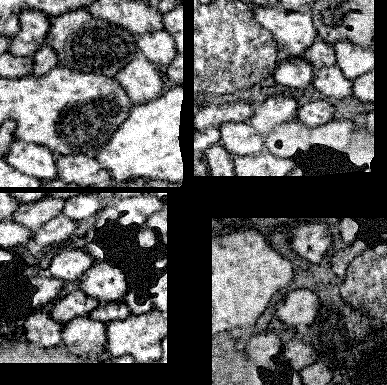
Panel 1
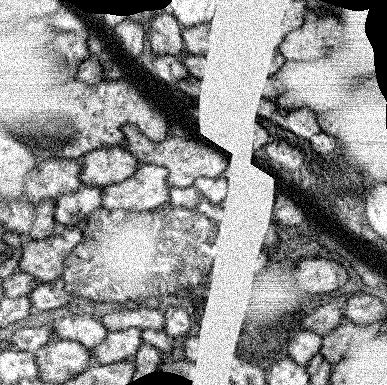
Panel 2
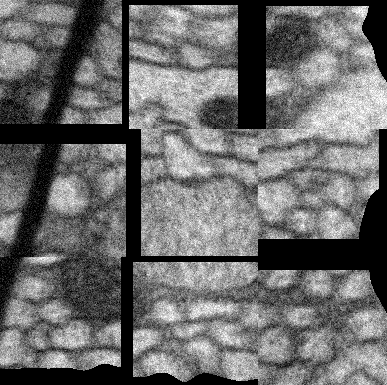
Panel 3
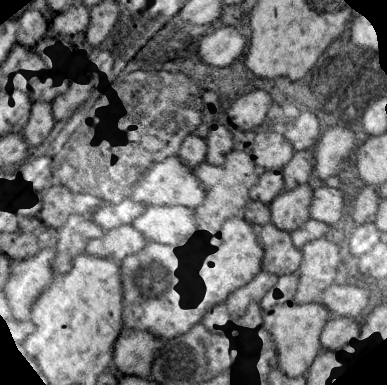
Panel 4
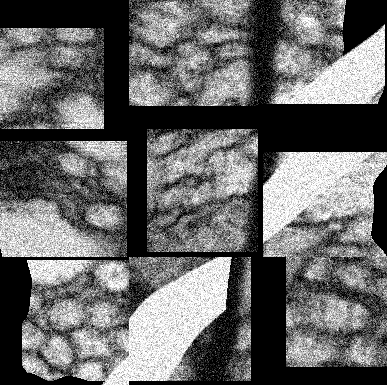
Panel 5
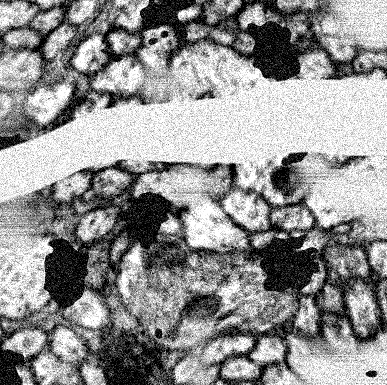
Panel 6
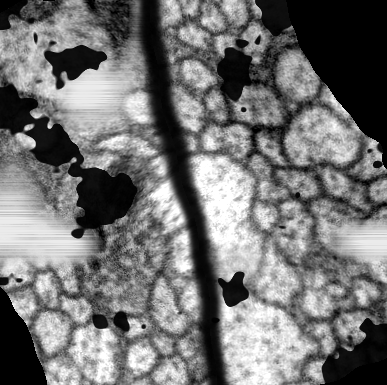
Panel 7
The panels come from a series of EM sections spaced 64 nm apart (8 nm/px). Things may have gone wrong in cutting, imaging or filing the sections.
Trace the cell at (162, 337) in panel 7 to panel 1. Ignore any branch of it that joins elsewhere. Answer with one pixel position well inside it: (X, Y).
(321, 55)

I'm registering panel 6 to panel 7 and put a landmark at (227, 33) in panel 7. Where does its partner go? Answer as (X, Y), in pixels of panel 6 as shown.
(62, 8)

